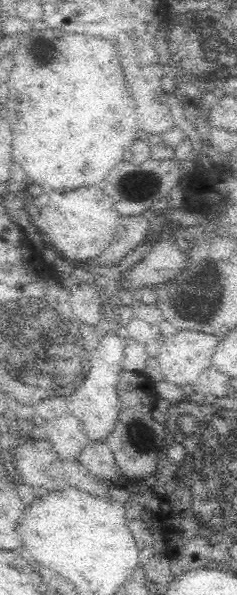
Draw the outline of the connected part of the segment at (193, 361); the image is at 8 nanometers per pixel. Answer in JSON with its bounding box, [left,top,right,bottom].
[159,331,219,383]

